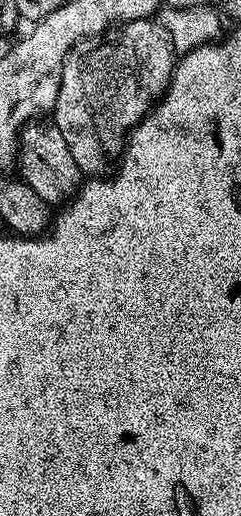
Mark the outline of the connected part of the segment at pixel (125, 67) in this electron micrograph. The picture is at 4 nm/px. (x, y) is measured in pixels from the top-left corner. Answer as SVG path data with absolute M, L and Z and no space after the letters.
M153 17L120 22L98 37L86 38L70 49L60 76L60 92L56 96L52 122L60 128L72 151L72 160L76 160L83 175L102 176L115 165L120 147L128 138L127 128L141 122L154 109L158 99L170 86L175 65L176 51L172 40L165 28Z

